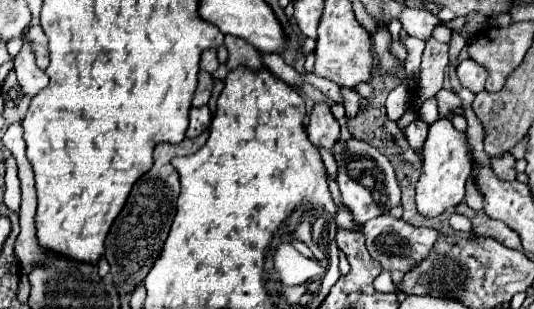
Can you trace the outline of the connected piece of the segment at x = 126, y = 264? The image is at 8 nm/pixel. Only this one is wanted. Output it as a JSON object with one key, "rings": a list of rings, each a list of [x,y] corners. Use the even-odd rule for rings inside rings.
{"rings":[[[209,129],[204,131],[194,139],[184,139],[182,143],[160,143],[154,147],[154,165],[148,173],[144,173],[132,187],[128,201],[120,215],[116,217],[108,237],[106,237],[106,259],[110,263],[110,275],[114,283],[118,283],[124,291],[132,291],[136,283],[142,283],[144,277],[148,275],[150,267],[154,265],[156,257],[162,251],[162,245],[168,237],[170,225],[176,215],[176,199],[180,193],[180,183],[178,183],[178,171],[170,165],[170,159],[176,155],[192,155],[196,153],[209,135]]]}

